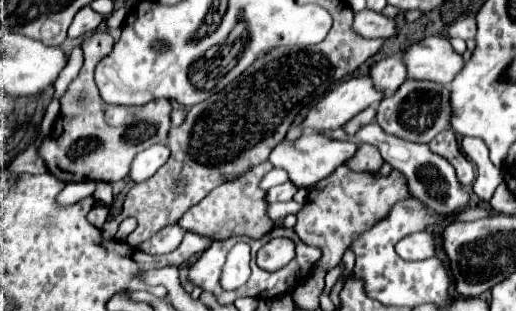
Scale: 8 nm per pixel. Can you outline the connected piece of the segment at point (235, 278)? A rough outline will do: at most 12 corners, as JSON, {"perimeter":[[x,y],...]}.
{"perimeter":[[235,244],[221,272],[221,286],[233,290],[251,275],[251,249]]}

